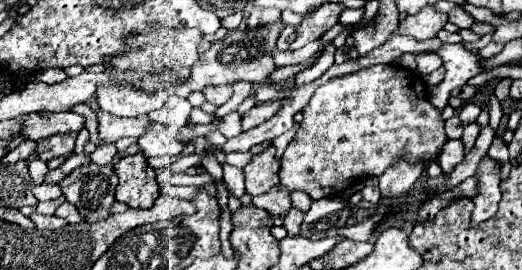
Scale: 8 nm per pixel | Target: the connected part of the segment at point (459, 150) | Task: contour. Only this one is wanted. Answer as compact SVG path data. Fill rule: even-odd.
M453 139L453 141L447 141L447 145L443 145L439 157L435 159L443 169L443 173L451 173L451 169L455 169L455 165L465 157L461 143L463 143L461 139Z

